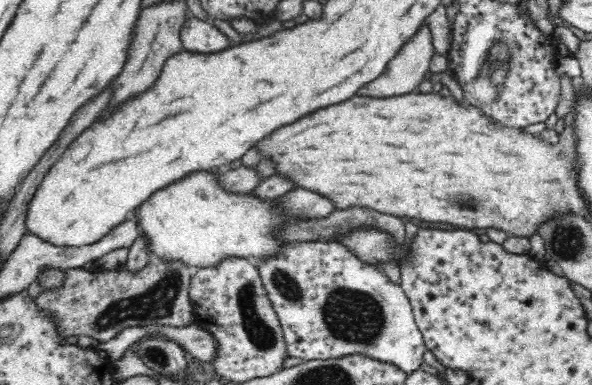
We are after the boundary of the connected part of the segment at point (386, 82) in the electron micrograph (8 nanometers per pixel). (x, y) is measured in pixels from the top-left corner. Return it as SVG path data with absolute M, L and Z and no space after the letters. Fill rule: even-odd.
M425 17L421 27L417 29L417 33L406 44L403 44L395 57L389 61L385 71L374 81L367 83L363 89L358 91L358 94L367 97L393 97L416 91L420 83L425 81L425 74L429 71L431 58L436 52L429 24L428 17Z

